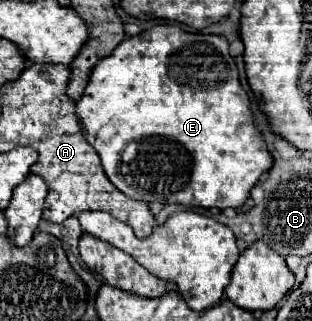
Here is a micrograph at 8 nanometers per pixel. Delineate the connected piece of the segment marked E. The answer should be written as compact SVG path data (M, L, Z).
M155 25L149 31L143 31L135 37L127 37L109 57L105 57L93 69L93 75L89 77L89 85L83 93L83 97L77 101L77 117L81 119L81 123L85 127L87 141L97 149L109 181L119 191L123 191L127 197L139 199L145 203L159 201L159 203L181 203L187 207L207 207L207 209L233 207L233 209L237 209L237 207L245 205L245 201L249 199L249 193L255 187L255 183L259 181L259 177L263 173L267 173L273 165L273 157L267 149L263 133L255 125L255 115L249 107L249 97L239 83L239 71L237 71L233 57L229 55L229 43L223 35L187 33L187 31L181 31L177 25Z

